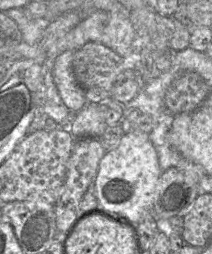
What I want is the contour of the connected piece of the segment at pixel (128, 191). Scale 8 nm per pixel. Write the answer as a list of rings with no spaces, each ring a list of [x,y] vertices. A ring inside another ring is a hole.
[[[138,130],[126,132],[117,147],[107,151],[99,163],[94,180],[98,208],[119,214],[135,224],[155,220],[155,192],[161,172],[149,135]]]

